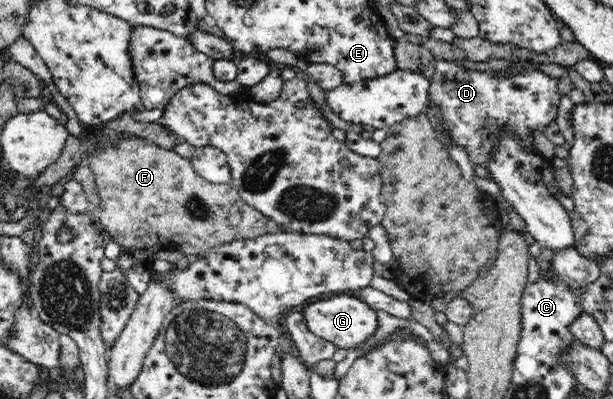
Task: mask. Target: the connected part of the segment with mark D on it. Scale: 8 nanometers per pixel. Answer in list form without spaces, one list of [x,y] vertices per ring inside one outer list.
[[[436,60],[434,62],[435,72],[430,79],[428,88],[428,107],[433,105],[439,109],[441,115],[441,127],[445,134],[449,135],[449,140],[459,147],[463,147],[469,153],[470,160],[483,164],[493,148],[493,140],[489,136],[493,136],[501,126],[511,128],[513,132],[517,132],[523,140],[525,146],[531,146],[531,130],[543,130],[551,123],[555,122],[559,108],[559,99],[562,97],[557,89],[557,79],[549,78],[549,75],[539,72],[525,72],[519,76],[507,76],[505,80],[497,80],[495,76],[487,74],[487,72],[465,72],[460,64],[456,62],[445,62],[445,60]]]

